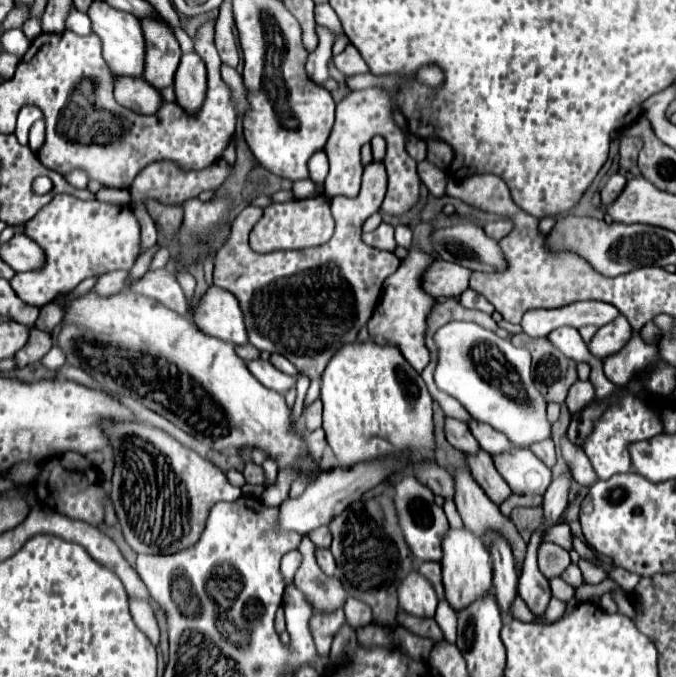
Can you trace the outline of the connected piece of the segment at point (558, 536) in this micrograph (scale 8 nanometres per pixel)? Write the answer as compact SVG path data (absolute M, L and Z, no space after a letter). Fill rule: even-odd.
M557 523L551 527L551 531L545 533L543 541L551 541L551 543L557 543L561 545L563 549L571 551L573 549L573 533L571 533L571 527L567 523Z

